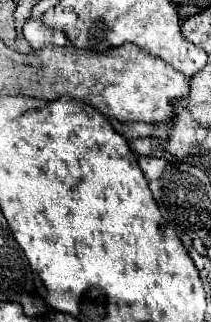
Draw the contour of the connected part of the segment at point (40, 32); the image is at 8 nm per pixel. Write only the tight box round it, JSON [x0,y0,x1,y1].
[23,17,69,49]

